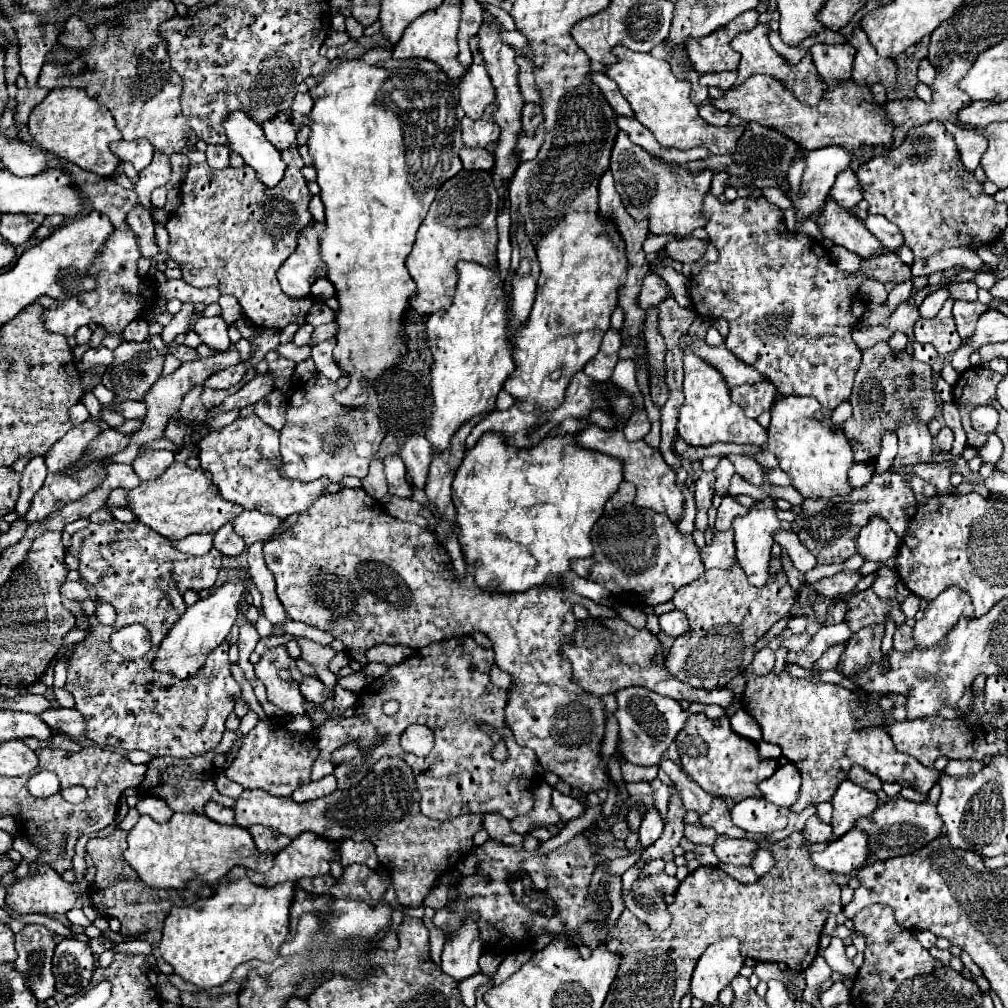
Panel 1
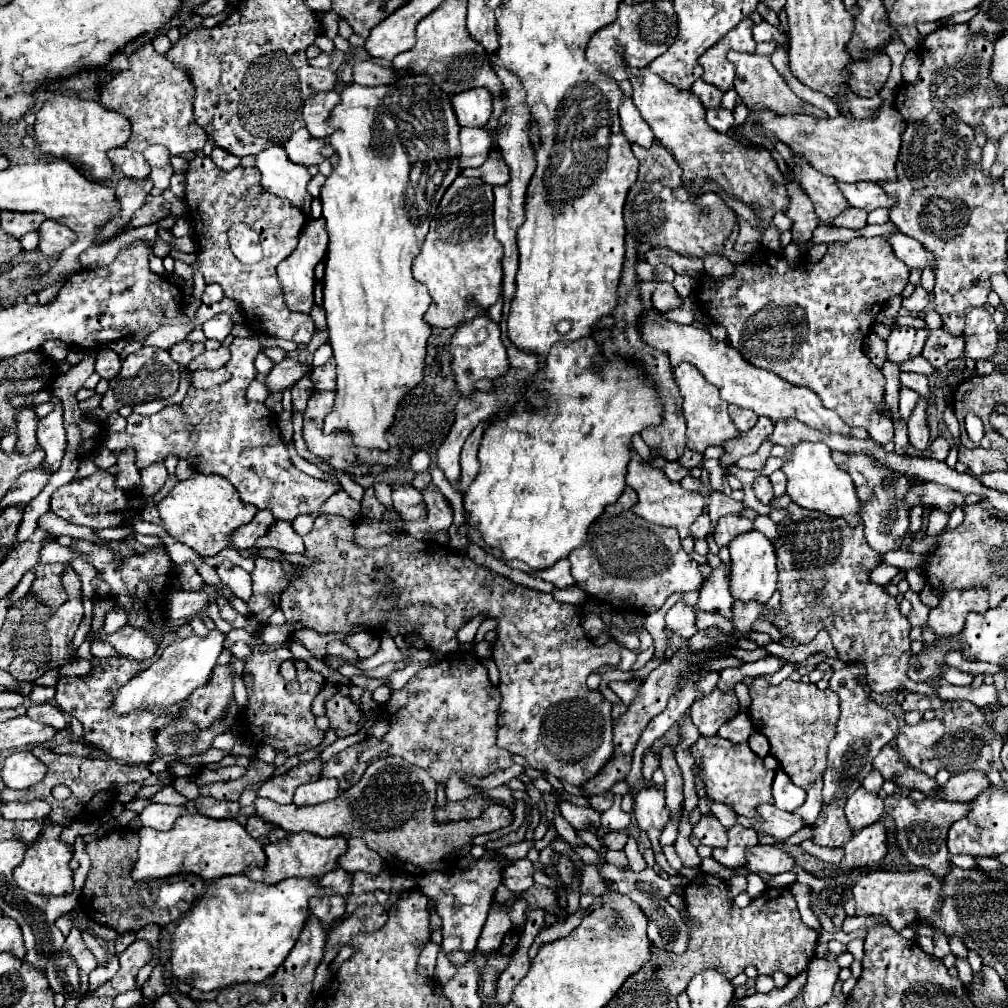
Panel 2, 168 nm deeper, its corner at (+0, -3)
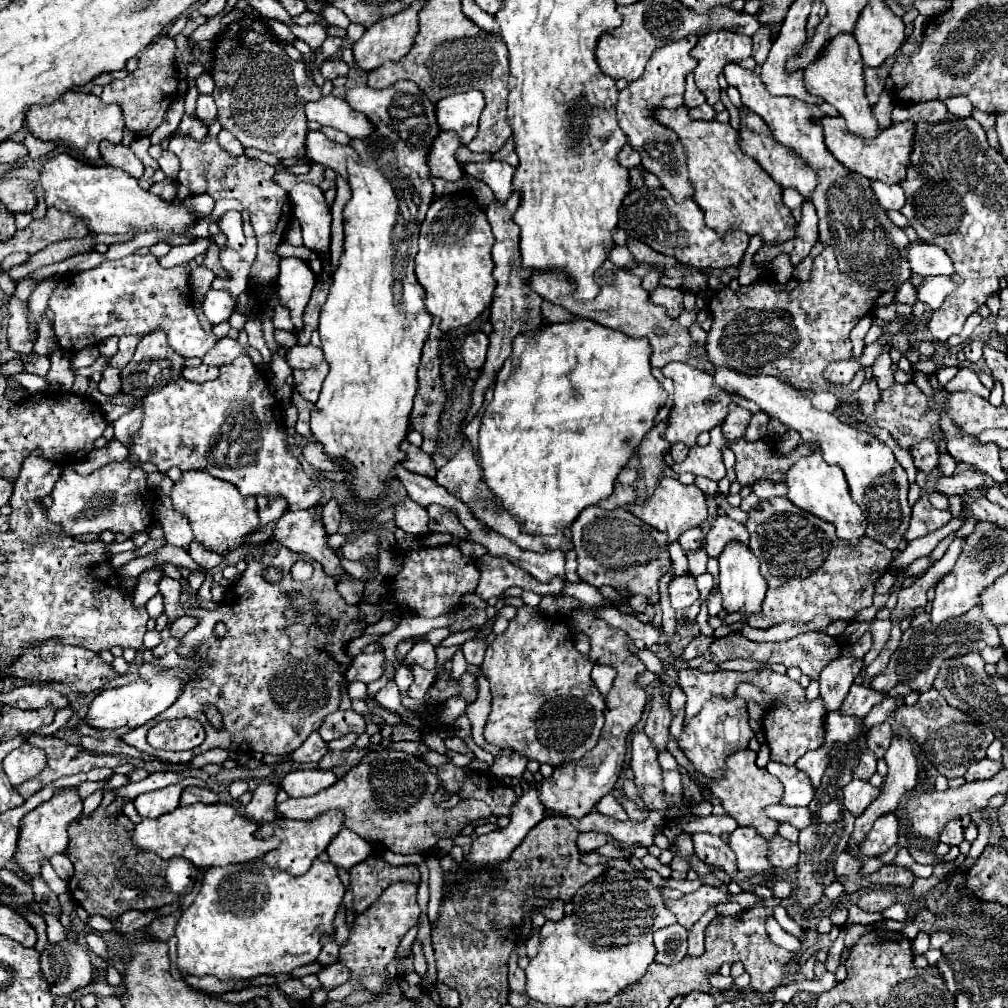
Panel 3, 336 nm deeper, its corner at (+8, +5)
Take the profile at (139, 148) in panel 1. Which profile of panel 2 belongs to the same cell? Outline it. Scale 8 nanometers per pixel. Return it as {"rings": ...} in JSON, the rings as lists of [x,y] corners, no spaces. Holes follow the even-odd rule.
{"rings":[[[114,148],[108,152],[108,158],[114,162],[114,166],[118,166],[124,176],[130,178],[148,178],[150,176],[150,166],[144,160],[144,156],[136,150],[130,148]]]}

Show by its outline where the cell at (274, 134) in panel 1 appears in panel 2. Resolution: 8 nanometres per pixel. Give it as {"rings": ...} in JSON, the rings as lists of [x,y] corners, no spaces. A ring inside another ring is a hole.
{"rings":[[[306,128],[294,132],[294,136],[284,144],[284,150],[288,152],[288,158],[296,164],[320,164],[324,160],[322,156],[322,148],[326,146],[324,140],[314,138],[310,132],[306,132]]]}

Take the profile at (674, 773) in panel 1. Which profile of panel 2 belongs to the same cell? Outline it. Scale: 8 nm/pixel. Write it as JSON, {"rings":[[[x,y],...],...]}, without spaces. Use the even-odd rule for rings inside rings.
{"rings":[[[702,816],[700,822],[694,826],[694,832],[692,834],[704,846],[710,846],[710,848],[724,848],[724,844],[728,844],[726,828],[714,816]]]}

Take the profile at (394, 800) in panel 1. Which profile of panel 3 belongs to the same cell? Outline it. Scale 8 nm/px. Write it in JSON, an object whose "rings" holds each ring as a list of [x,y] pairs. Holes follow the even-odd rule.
{"rings":[[[378,750],[368,752],[358,766],[354,766],[344,778],[340,778],[328,790],[308,796],[308,798],[288,798],[286,802],[278,804],[278,814],[290,820],[314,820],[328,810],[342,810],[344,812],[344,826],[354,830],[362,838],[372,838],[380,842],[380,848],[392,850],[396,854],[428,854],[438,840],[442,838],[456,838],[460,830],[476,820],[486,820],[492,816],[492,810],[484,800],[460,800],[458,806],[444,810],[434,806],[434,792],[438,786],[438,778],[430,772],[430,768],[416,756],[396,750]]]}

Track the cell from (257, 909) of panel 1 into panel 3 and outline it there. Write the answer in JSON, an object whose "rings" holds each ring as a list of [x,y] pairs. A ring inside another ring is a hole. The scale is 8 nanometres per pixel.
{"rings":[[[260,860],[248,864],[232,864],[226,868],[208,868],[202,888],[192,906],[182,912],[176,924],[178,960],[176,966],[182,974],[190,976],[216,976],[220,980],[248,980],[254,976],[288,974],[295,968],[314,962],[322,950],[320,934],[334,932],[334,914],[342,902],[344,886],[338,878],[334,864],[314,860],[310,870],[302,876],[290,876],[276,868],[264,866]]]}

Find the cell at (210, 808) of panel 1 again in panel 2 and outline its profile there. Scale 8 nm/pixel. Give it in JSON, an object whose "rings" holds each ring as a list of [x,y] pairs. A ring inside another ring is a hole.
{"rings":[[[210,796],[196,798],[196,810],[204,816],[210,816],[210,818],[234,818],[238,814],[238,808],[240,808],[238,802],[216,800]]]}

